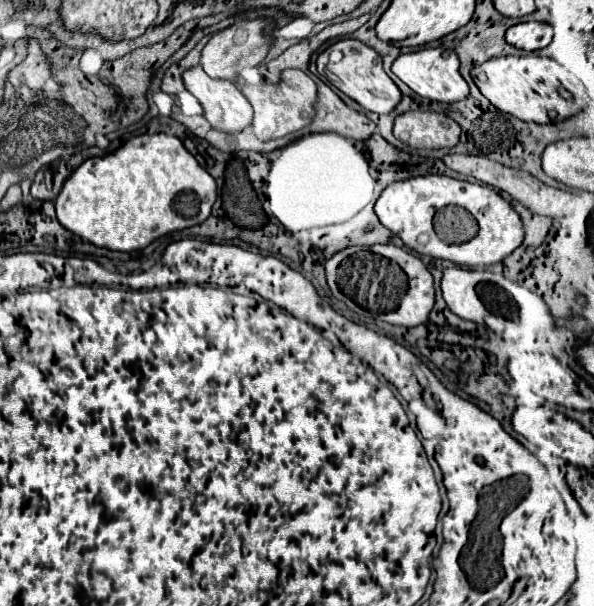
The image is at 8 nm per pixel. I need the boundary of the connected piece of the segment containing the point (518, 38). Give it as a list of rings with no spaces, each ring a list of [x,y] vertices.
[[[520,22],[506,32],[506,42],[526,52],[546,48],[552,42],[552,26],[544,22]]]

